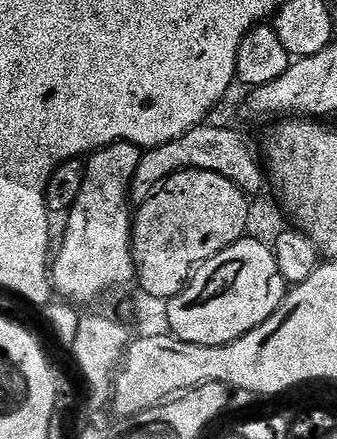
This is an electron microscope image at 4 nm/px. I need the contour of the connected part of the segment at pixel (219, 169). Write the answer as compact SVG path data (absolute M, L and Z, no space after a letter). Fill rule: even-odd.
M209 124L196 125L179 139L171 139L171 143L163 143L159 147L142 152L141 162L129 188L129 199L134 206L140 207L157 186L163 184L171 175L184 169L211 171L215 175L223 175L223 179L231 179L231 183L238 185L247 195L260 194L257 192L267 185L267 174L258 154L257 157L253 154L248 139L233 129L224 129L221 125Z

